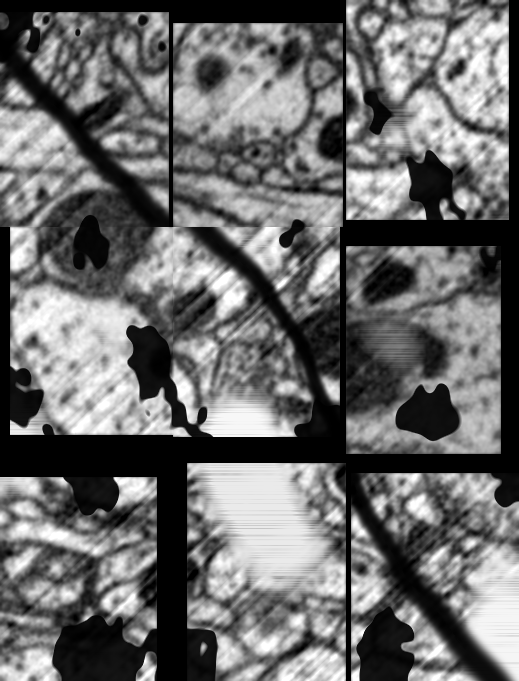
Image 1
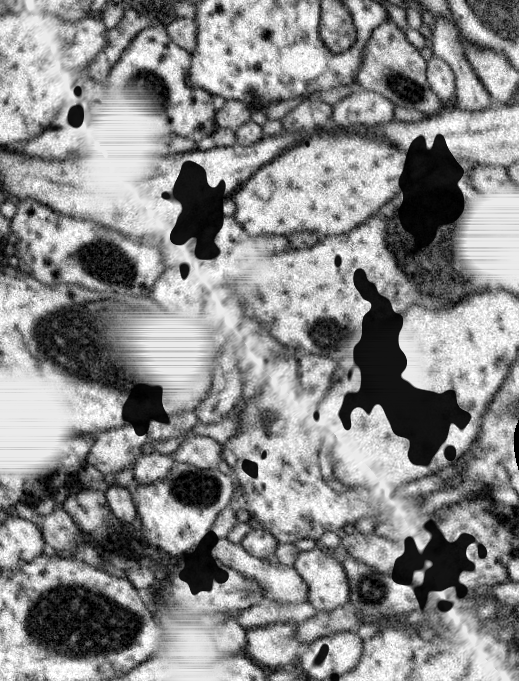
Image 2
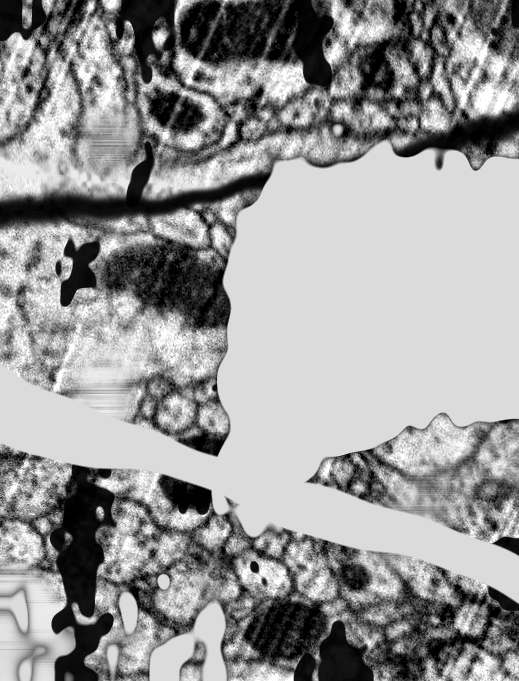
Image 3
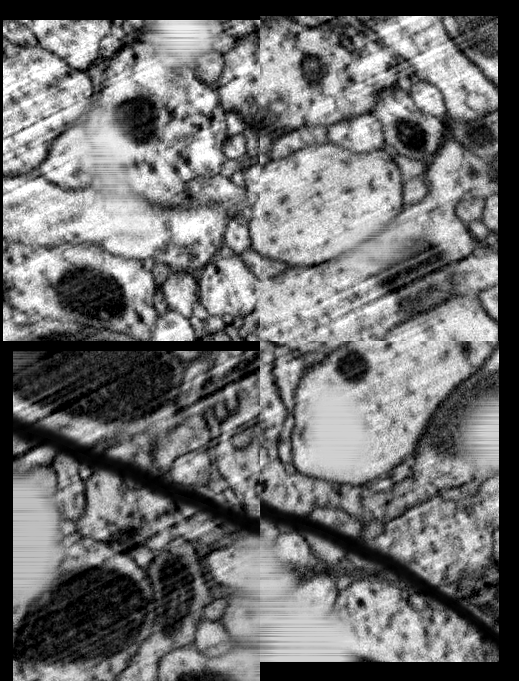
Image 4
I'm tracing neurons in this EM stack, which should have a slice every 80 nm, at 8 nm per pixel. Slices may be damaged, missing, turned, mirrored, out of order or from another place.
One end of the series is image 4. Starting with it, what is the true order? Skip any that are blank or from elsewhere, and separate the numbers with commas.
4, 2, 1, 3

